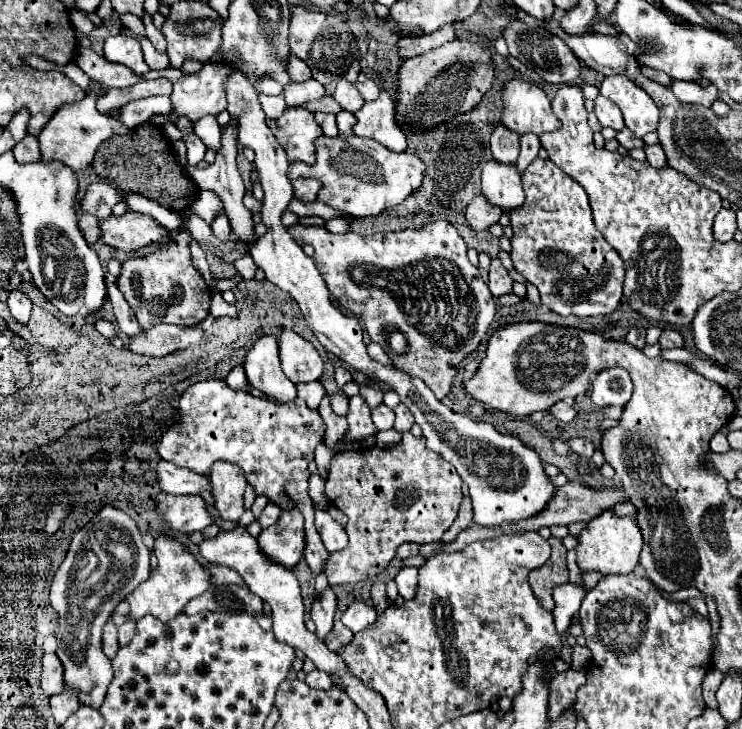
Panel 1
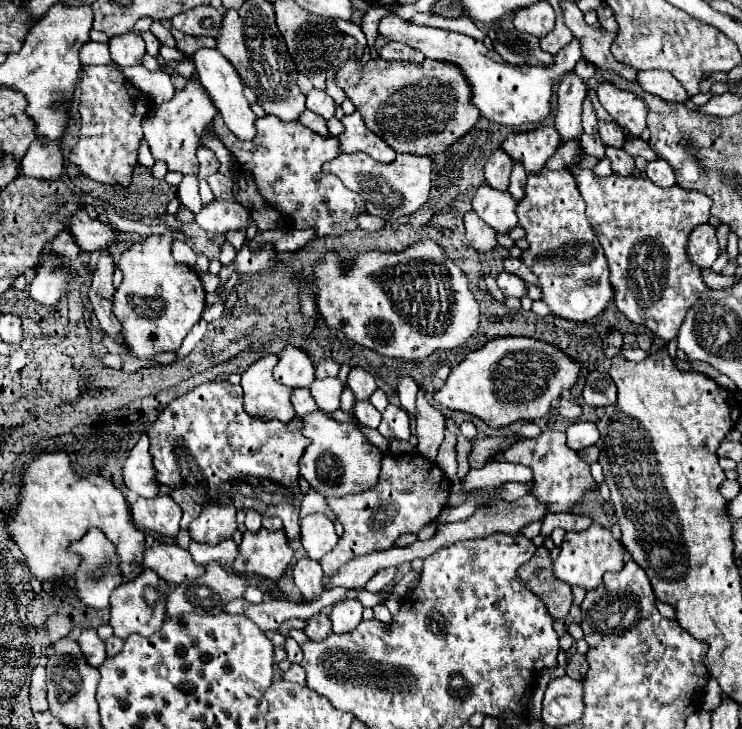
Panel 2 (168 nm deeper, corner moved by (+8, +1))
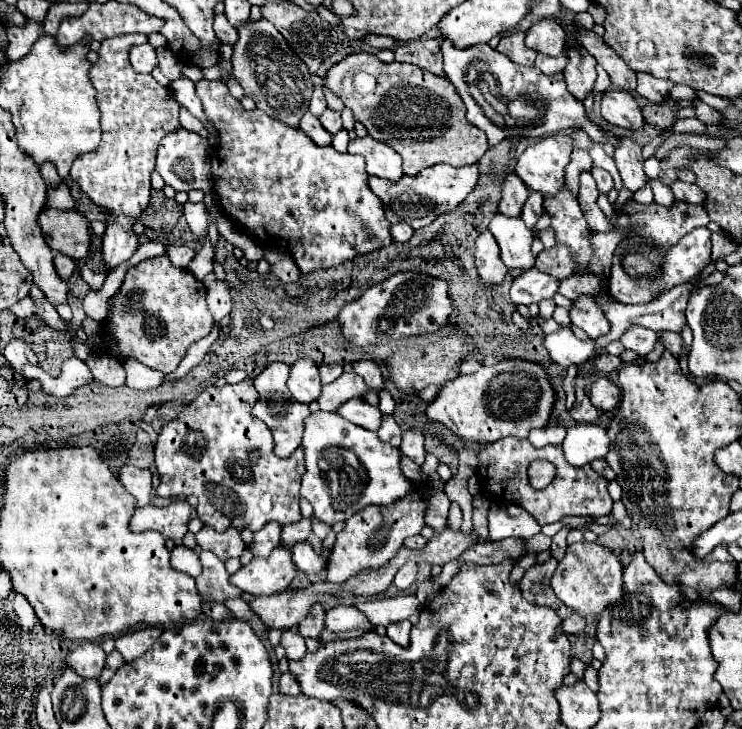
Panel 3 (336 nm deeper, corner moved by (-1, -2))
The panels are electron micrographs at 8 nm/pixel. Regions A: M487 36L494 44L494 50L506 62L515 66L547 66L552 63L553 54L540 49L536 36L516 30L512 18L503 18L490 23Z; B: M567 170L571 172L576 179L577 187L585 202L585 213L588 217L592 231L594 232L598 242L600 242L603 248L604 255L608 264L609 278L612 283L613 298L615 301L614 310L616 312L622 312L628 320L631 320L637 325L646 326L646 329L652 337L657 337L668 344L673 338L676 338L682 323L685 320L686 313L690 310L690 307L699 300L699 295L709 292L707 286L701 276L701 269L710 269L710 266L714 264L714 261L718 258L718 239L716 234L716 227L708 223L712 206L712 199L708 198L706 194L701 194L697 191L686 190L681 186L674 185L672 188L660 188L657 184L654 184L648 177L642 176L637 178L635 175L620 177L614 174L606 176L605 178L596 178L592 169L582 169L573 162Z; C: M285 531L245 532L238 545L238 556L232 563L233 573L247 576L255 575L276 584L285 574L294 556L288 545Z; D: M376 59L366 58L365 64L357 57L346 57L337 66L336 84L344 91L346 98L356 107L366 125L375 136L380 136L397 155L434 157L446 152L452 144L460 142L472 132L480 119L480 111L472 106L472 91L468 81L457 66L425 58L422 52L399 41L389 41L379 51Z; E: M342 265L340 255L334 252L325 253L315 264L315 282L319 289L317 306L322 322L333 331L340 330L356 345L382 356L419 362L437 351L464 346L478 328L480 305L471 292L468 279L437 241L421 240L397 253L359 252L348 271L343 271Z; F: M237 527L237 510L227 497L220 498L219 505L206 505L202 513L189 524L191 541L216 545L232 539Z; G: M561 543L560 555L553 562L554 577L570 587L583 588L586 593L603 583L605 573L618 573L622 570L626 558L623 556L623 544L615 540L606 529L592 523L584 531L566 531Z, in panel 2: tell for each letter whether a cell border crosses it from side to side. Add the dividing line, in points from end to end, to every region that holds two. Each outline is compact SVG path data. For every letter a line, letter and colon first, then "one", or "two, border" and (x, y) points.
A: one
B: two, border (707, 223), (700, 223), (687, 236), (686, 257), (700, 269)
C: one
D: two, border (378, 57), (414, 62), (421, 62), (425, 58)
E: one
F: one
G: one

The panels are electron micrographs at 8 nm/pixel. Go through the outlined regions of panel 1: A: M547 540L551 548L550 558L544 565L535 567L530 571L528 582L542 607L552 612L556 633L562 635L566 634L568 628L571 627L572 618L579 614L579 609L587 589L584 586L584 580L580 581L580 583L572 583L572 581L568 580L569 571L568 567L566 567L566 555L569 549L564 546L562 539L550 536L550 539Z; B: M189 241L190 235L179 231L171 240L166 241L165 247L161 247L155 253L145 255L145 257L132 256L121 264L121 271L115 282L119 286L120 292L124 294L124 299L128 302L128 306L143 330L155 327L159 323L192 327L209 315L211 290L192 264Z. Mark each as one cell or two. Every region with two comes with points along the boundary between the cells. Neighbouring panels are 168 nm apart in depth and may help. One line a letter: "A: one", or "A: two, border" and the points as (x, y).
A: two, border (568, 581), (559, 582), (551, 590), (551, 597), (554, 601), (551, 611)
B: one

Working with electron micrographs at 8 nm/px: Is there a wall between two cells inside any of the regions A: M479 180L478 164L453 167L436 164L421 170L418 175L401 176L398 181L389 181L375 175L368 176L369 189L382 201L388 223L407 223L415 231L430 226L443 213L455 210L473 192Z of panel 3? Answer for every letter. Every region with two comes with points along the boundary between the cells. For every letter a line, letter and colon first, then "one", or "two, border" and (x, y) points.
A: one

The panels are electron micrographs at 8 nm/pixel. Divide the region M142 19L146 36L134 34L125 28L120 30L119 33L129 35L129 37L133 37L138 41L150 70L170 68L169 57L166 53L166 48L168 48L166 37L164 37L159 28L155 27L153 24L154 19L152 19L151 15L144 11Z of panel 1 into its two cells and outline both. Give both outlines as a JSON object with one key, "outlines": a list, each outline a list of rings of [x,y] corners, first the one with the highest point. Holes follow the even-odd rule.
{"outlines":[[[[145,11],[143,12],[142,19],[142,24],[145,26],[144,31],[146,31],[147,39],[150,39],[150,42],[154,45],[156,51],[166,53],[166,48],[168,48],[165,39],[166,37],[164,37],[164,34],[161,33],[159,28],[155,27],[153,24],[154,19],[152,19],[151,15]]],[[[123,28],[119,32],[120,34],[129,35],[129,37],[133,37],[138,41],[139,45],[142,48],[143,55],[147,60],[147,65],[149,65],[149,69],[151,70],[161,70],[165,68],[170,68],[169,65],[169,57],[167,53],[161,53],[156,51],[154,45],[150,42],[150,39],[147,39],[146,36],[141,36],[130,32],[130,30]]]]}

